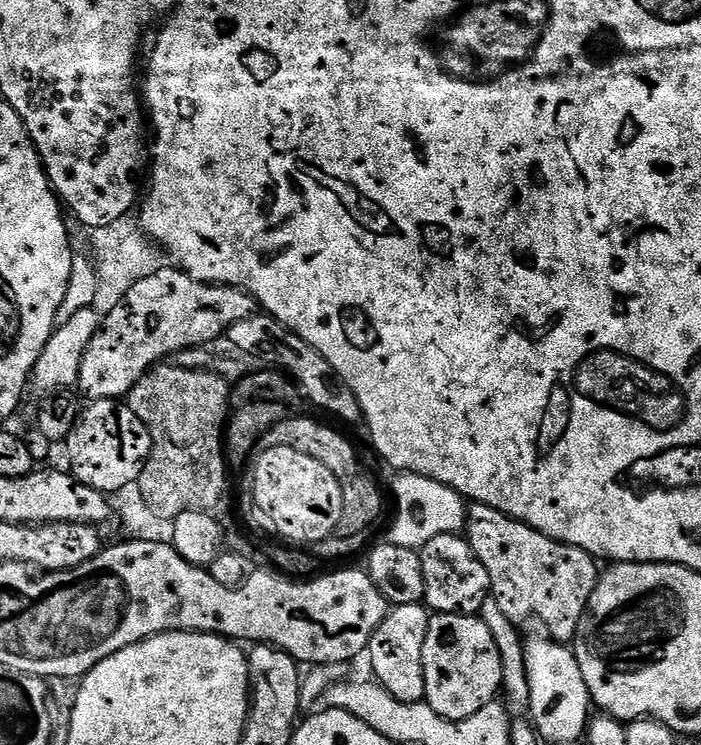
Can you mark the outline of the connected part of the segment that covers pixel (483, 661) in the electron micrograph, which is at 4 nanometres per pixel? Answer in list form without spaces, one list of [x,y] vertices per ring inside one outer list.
[[[446,614],[433,615],[428,621],[426,646],[422,650],[422,666],[426,674],[424,700],[438,714],[447,720],[465,720],[470,714],[478,714],[482,706],[493,703],[501,695],[503,684],[502,659],[494,635],[479,615]]]

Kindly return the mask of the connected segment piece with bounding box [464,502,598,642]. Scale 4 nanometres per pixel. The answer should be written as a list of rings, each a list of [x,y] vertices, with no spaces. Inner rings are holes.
[[[475,502],[467,505],[464,532],[478,562],[490,574],[492,597],[512,624],[523,626],[527,620],[541,620],[552,639],[575,641],[590,594],[596,589],[597,557],[578,546],[551,540],[529,524]]]

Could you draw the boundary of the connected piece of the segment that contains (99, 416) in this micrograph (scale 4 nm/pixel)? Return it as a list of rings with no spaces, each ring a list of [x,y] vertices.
[[[119,399],[94,400],[81,411],[79,420],[67,436],[66,446],[68,460],[72,463],[71,475],[94,490],[113,494],[119,488],[139,481],[144,463],[152,452],[152,439],[150,430],[146,430],[127,402]]]

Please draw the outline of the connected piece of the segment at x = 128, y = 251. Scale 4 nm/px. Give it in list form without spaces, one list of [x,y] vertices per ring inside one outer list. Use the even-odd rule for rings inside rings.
[[[128,213],[110,222],[107,226],[96,227],[89,231],[92,244],[92,260],[97,272],[96,295],[91,308],[100,317],[106,317],[118,306],[130,286],[148,278],[167,267],[168,258],[164,250],[154,243],[141,230],[139,219]]]

